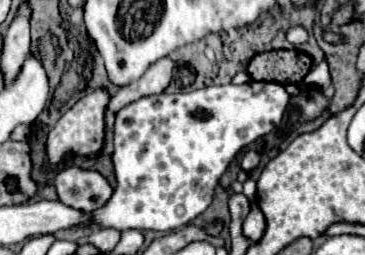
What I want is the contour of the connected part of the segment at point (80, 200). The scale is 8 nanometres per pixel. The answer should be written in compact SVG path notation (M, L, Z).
M68 166L56 174L54 180L60 202L78 210L92 212L108 202L112 188L106 178L94 170Z

